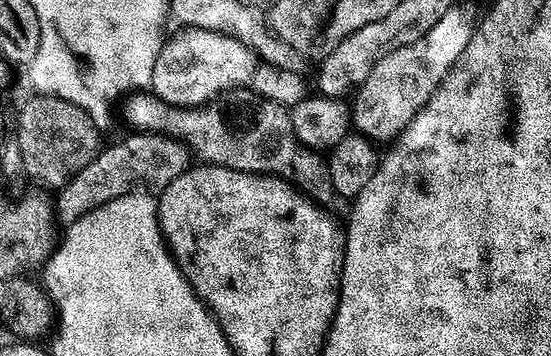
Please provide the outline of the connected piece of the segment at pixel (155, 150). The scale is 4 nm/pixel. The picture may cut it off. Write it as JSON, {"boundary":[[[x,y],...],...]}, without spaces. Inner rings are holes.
{"boundary":[[[135,131],[116,145],[100,148],[91,162],[58,190],[56,198],[57,217],[64,226],[81,219],[89,211],[110,201],[120,201],[122,197],[158,195],[177,175],[189,168],[188,154],[178,141],[162,134]]]}

